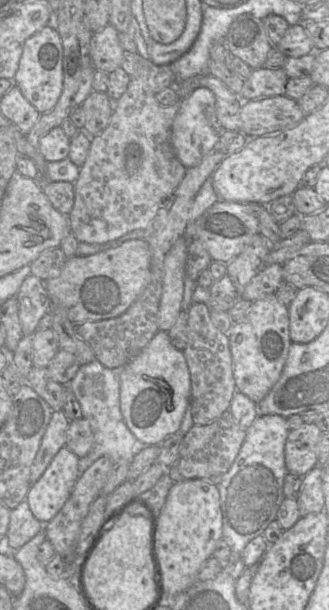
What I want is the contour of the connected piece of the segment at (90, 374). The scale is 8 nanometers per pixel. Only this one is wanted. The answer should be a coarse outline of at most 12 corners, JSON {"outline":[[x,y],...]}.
{"outline":[[97,359],[65,386],[94,445],[79,476],[100,457],[132,461],[148,447],[120,410],[122,368]]}

